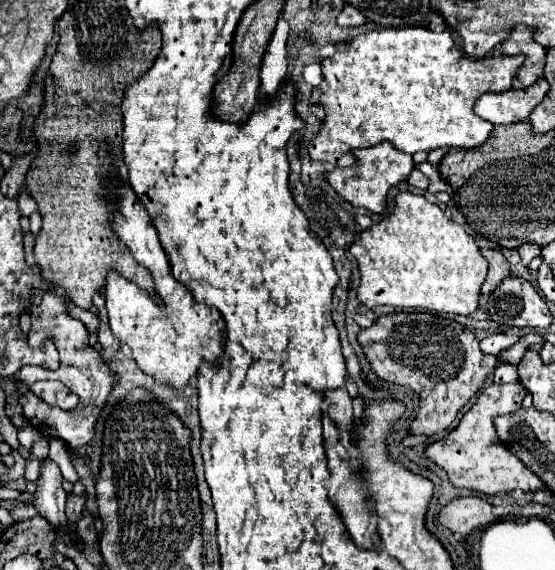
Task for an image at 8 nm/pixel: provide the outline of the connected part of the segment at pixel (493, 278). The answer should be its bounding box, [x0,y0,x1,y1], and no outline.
[481,247,511,295]

